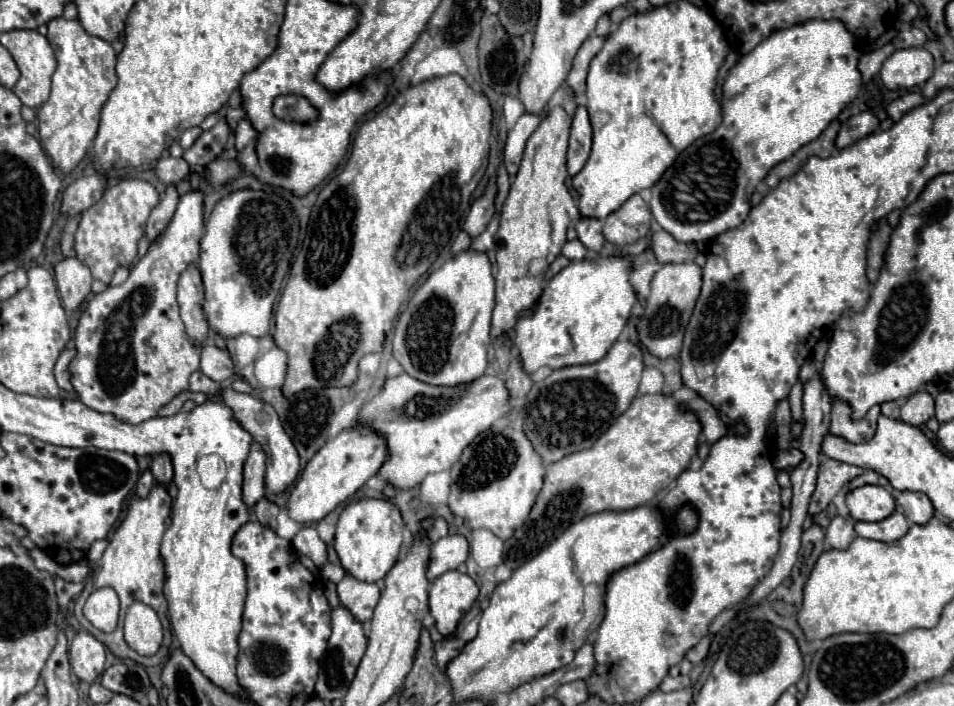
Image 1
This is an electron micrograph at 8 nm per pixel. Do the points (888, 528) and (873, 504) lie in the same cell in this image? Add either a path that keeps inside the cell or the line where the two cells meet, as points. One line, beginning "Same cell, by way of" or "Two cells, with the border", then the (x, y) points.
Two cells, with the border (856, 522), (862, 521), (874, 523), (877, 521), (883, 521), (883, 519), (886, 519), (889, 515), (891, 515), (891, 513), (894, 513), (896, 510)

